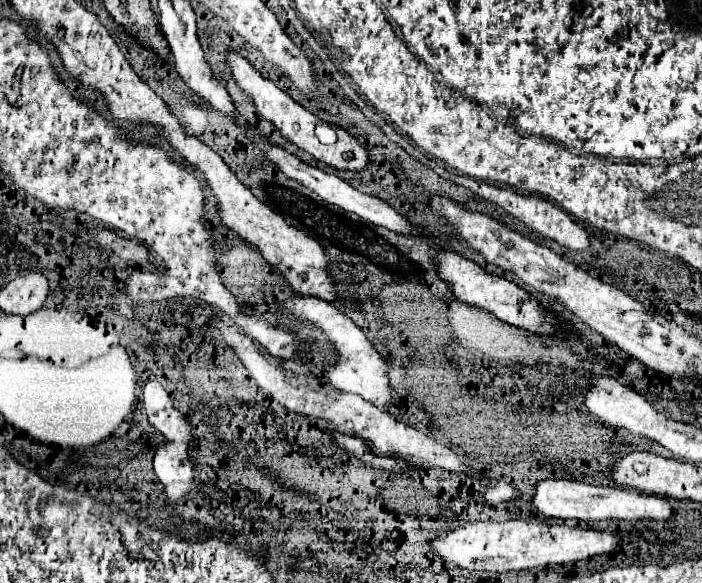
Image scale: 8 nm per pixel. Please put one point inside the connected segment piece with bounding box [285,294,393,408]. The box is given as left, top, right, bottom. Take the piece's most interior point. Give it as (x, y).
(361, 370)

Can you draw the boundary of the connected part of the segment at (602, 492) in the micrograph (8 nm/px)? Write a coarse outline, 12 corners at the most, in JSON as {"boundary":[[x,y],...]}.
{"boundary":[[543,480],[533,506],[549,518],[673,518],[665,496]]}

